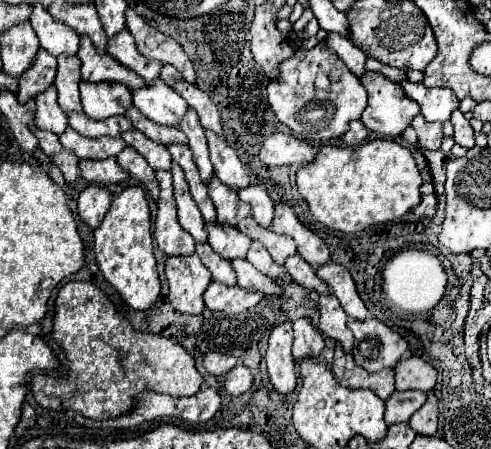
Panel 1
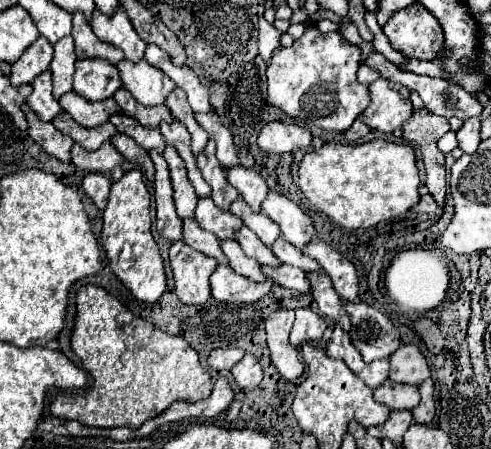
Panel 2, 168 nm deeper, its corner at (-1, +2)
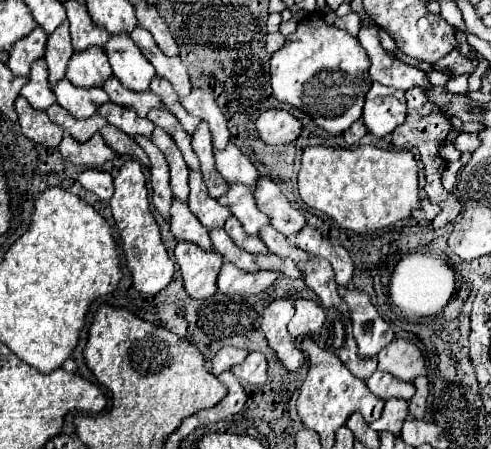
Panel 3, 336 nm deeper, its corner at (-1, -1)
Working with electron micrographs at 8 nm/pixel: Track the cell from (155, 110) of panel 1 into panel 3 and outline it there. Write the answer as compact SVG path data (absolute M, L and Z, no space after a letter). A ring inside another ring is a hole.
M121 33L109 39L105 45L105 53L113 67L113 75L131 91L149 91L149 85L157 71L143 57L137 45L131 41L129 35Z

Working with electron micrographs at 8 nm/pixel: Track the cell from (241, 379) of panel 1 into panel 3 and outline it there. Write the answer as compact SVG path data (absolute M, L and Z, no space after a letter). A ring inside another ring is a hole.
M249 353L247 359L231 369L231 373L247 385L263 385L267 381L267 361L263 353Z

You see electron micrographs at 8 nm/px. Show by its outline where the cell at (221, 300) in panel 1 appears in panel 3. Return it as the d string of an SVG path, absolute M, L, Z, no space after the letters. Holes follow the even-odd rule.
M223 263L217 289L223 295L241 295L241 297L253 297L263 293L267 287L273 285L277 279L275 271L257 271L257 273L245 273L237 269L233 263Z

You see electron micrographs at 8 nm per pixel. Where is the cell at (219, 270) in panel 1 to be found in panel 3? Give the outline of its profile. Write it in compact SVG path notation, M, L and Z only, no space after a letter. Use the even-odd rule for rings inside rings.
M173 199L171 205L171 233L179 241L191 241L205 251L213 251L209 231L199 223L199 219L189 211L189 207L177 199Z

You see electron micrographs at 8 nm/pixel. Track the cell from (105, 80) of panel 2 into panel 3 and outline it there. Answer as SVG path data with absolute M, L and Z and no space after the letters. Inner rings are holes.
M89 47L81 53L73 53L65 77L77 87L91 89L91 87L103 87L111 75L113 73L105 51Z

